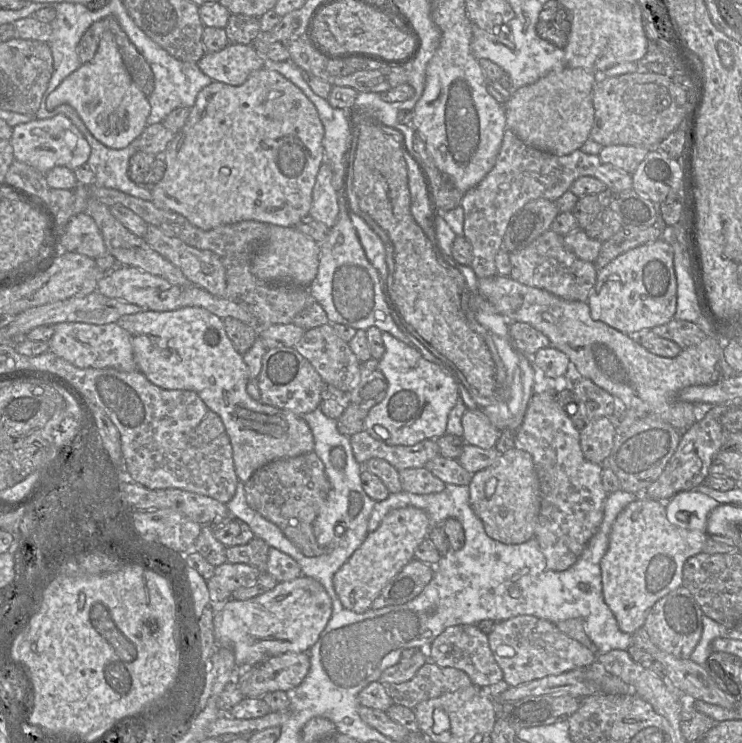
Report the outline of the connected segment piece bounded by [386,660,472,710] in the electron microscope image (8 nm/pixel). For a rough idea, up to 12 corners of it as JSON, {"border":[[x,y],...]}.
{"border":[[427,661],[404,683],[386,685],[410,709],[472,684],[462,670]]}

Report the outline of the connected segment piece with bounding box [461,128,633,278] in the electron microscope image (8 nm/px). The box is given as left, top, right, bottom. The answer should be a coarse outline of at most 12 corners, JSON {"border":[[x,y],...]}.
{"border":[[506,128],[494,167],[461,200],[476,276],[514,214],[583,176],[611,193],[632,174],[578,149],[556,156]]}

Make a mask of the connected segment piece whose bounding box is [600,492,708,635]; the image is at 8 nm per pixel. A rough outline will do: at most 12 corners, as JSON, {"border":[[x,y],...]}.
{"border":[[642,493],[600,562],[621,631],[683,584],[706,531],[672,524]]}

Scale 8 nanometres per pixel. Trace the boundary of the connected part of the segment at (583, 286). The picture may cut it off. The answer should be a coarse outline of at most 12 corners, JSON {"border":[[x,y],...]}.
{"border":[[549,229],[509,253],[510,278],[587,302],[593,262]]}

